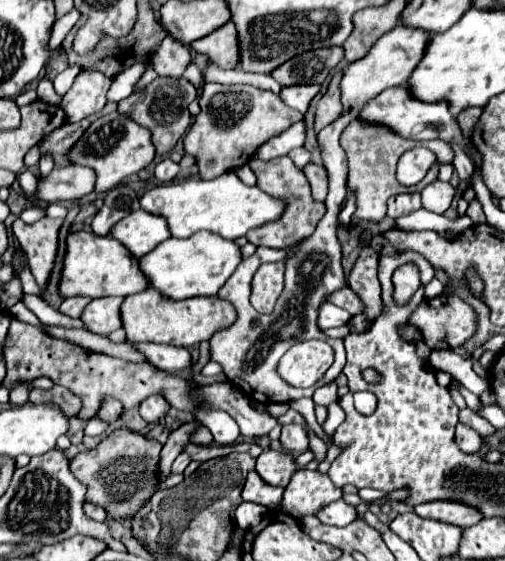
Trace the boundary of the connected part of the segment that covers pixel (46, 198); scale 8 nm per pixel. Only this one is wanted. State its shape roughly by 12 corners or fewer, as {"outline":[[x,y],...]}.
{"outline":[[56,166],[38,178],[36,202],[88,196],[96,174],[84,166]]}

